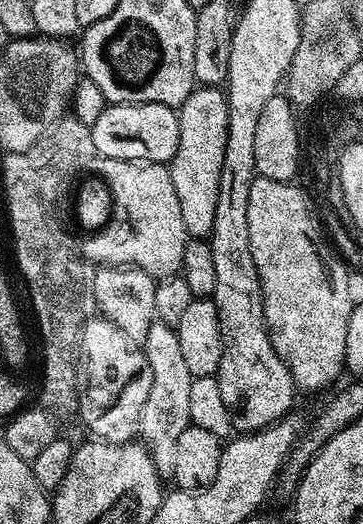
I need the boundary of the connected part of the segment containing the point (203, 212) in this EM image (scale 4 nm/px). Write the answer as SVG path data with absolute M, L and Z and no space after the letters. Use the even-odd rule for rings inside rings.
M200 85L198 88L191 91L191 95L183 101L182 106L177 110L179 116L179 143L177 144L177 152L172 156L169 169L173 176L173 189L177 191L177 200L181 204L181 216L185 219L185 228L188 235L191 238L206 239L211 233L214 220L213 216L217 212L217 192L219 191L219 185L221 184L221 164L225 160L225 140L227 139L227 129L229 128L229 112L227 111L227 95L222 89L214 86Z

